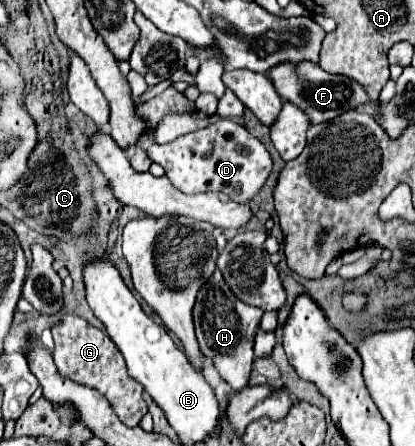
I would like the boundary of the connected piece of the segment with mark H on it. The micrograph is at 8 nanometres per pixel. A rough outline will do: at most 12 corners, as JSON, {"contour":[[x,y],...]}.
{"contour":[[221,271],[193,307],[201,353],[241,391],[263,311],[239,301]]}

